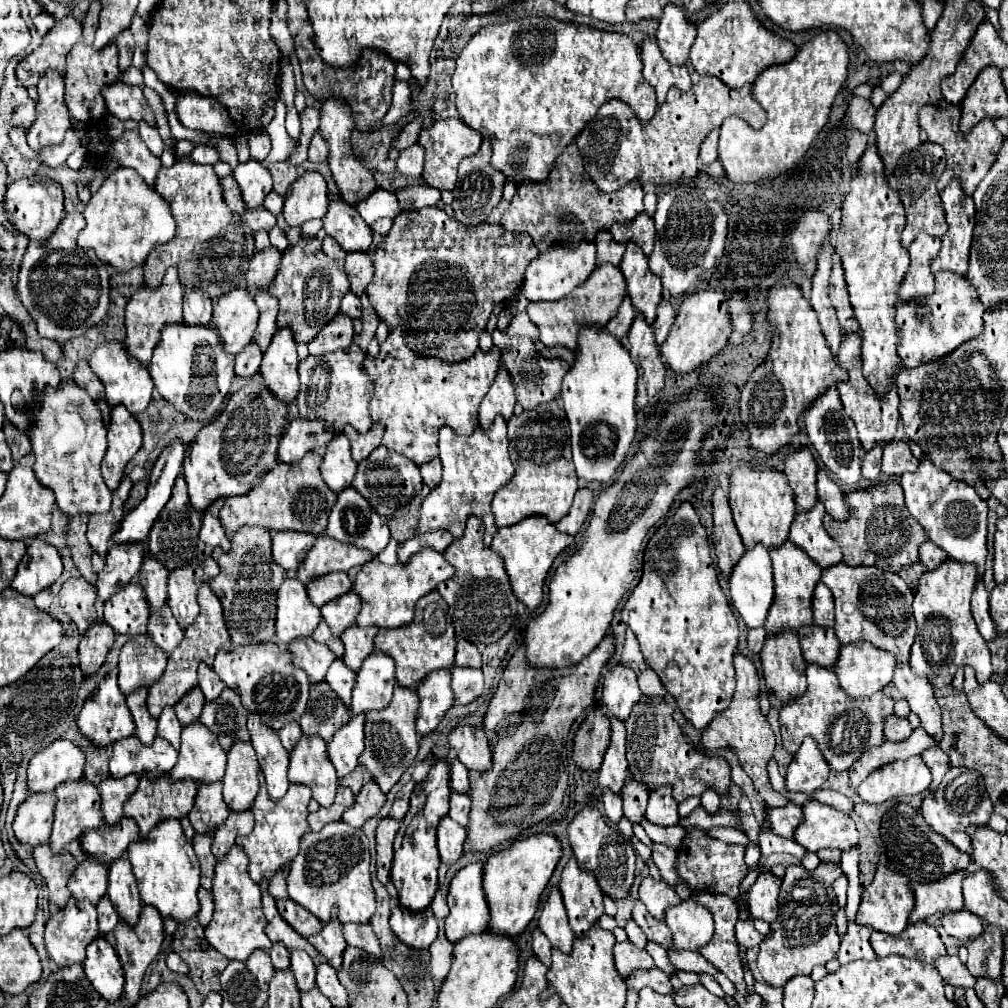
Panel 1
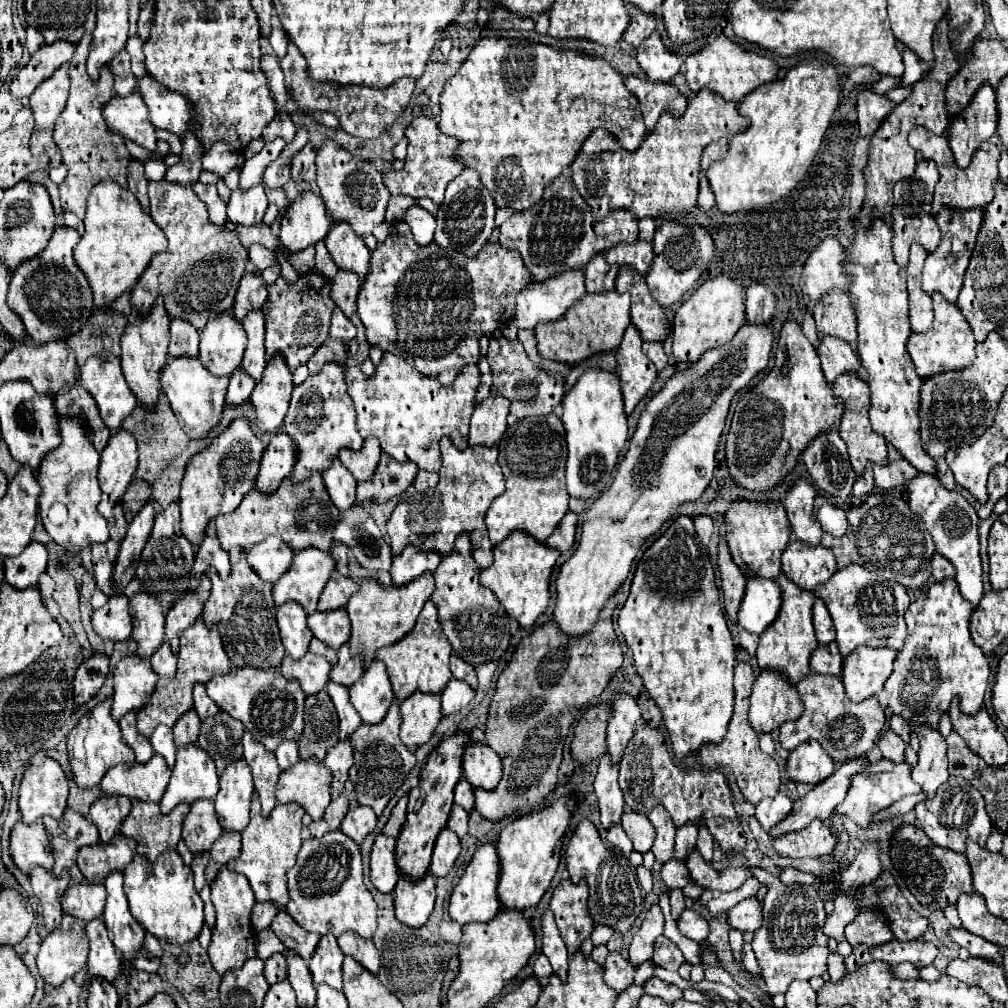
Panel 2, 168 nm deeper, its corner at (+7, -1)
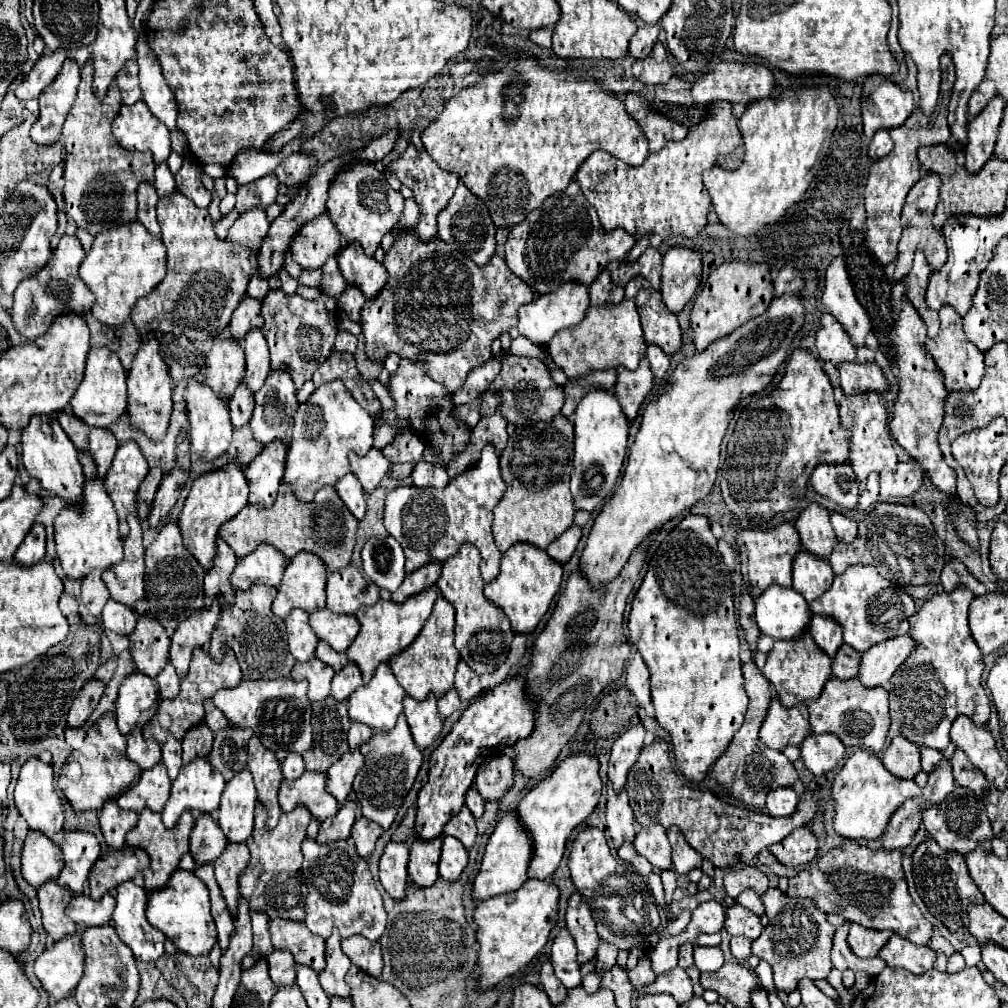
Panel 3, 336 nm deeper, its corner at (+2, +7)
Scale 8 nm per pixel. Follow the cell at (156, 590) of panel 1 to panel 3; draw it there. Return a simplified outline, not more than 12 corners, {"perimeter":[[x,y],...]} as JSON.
{"perimeter":[[140,615],[130,635],[138,671],[156,677],[170,637],[160,621]]}

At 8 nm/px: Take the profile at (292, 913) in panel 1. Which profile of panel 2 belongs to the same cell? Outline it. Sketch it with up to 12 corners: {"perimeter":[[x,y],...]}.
{"perimeter":[[279,911],[271,931],[303,959],[311,959],[319,935],[301,929]]}

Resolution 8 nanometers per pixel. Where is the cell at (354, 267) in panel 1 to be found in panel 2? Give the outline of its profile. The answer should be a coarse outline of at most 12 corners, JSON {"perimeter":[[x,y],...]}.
{"perimeter":[[339,271],[331,299],[351,317],[355,313],[359,277]]}

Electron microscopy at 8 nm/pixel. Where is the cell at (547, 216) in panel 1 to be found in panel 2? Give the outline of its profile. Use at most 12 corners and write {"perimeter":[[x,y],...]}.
{"perimeter":[[567,167],[501,225],[531,281],[637,241],[633,213],[595,219]]}

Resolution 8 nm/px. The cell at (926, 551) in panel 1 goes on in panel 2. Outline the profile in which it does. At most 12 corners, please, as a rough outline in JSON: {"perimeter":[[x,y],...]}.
{"perimeter":[[939,553],[933,555],[933,579],[953,579],[955,569]]}

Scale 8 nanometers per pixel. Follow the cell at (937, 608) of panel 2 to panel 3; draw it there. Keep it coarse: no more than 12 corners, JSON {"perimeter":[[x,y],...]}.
{"perimeter":[[958,585],[910,621],[890,717],[946,749],[956,715],[986,725],[976,595]]}

